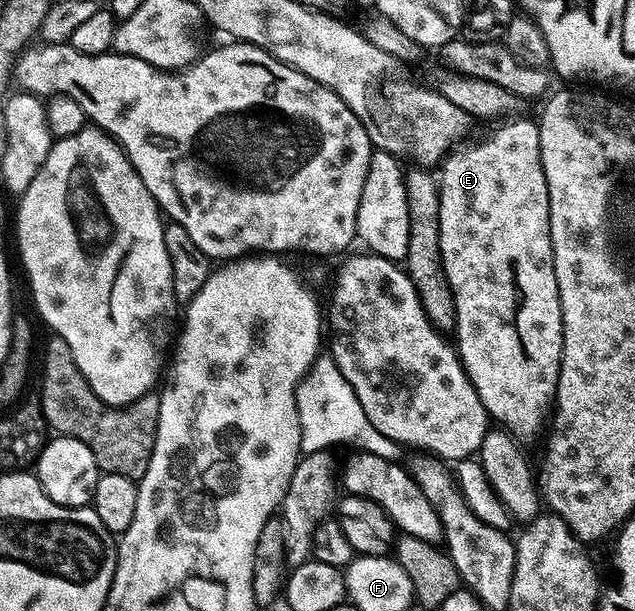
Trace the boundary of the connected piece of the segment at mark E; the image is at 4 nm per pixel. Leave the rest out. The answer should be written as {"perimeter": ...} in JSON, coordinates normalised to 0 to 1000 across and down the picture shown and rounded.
{"perimeter":[[[819,190],[798,196],[784,208],[781,219],[769,223],[762,232],[742,239],[737,245],[723,242],[696,267],[688,285],[691,301],[691,378],[694,380],[694,426],[701,439],[701,452],[707,458],[707,471],[713,478],[713,491],[720,504],[715,545],[723,547],[720,561],[721,586],[729,596],[731,609],[750,637],[757,661],[769,679],[780,684],[787,699],[805,710],[813,720],[843,717],[857,709],[871,671],[880,604],[887,588],[887,512],[883,491],[877,478],[877,452],[871,432],[871,399],[868,398],[868,368],[865,367],[865,308],[858,301],[858,282],[852,268],[849,247],[849,208],[835,191]]]}

